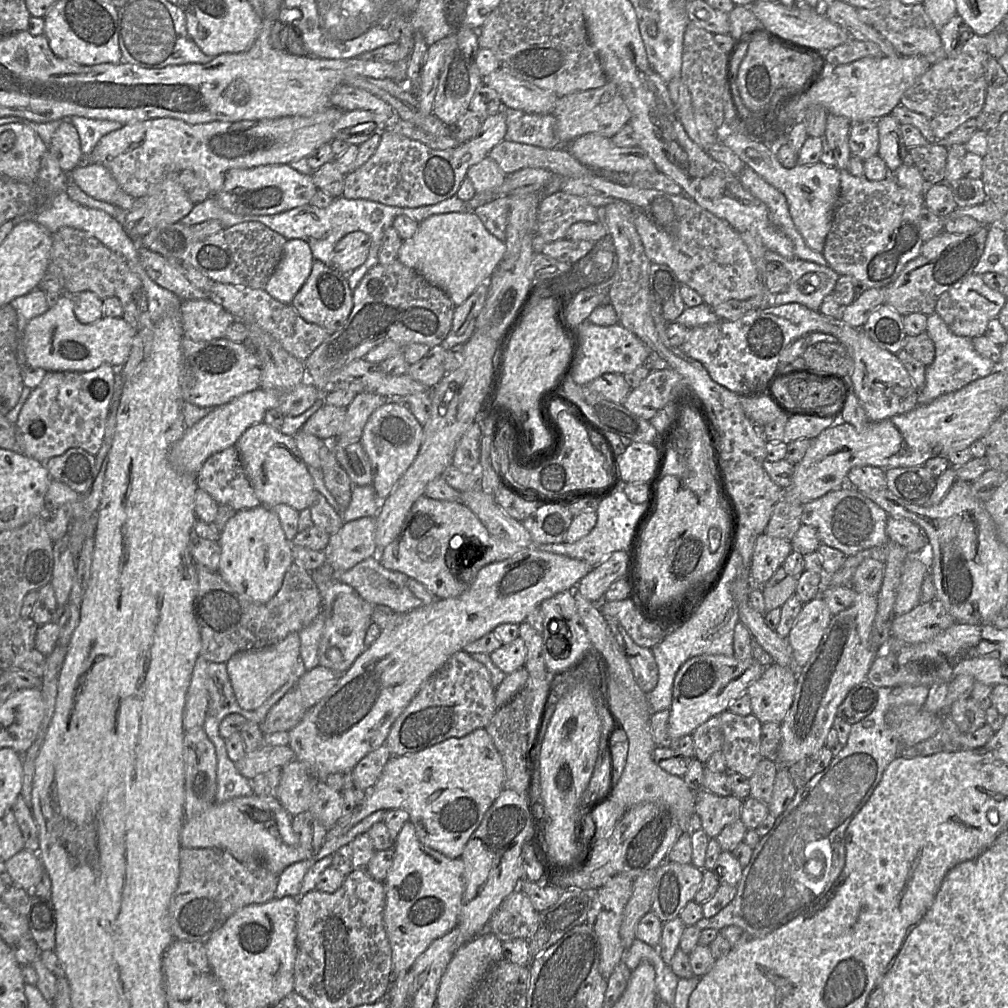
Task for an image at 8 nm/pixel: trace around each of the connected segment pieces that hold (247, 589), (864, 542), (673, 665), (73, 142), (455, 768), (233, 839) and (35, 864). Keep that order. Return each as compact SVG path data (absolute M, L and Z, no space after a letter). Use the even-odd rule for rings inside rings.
M263 505L236 511L220 531L218 544L221 548L218 574L238 593L260 604L277 594L294 561L292 543L286 539L279 518Z
M855 487L830 491L801 508L801 524L814 528L821 544L839 550L845 557L890 541L886 535L887 513Z
M735 551L726 563L715 590L703 601L695 615L681 627L665 632L662 640L650 648L658 667L657 685L651 692L646 693L651 715L670 709L674 677L688 659L703 654L733 655L733 631L739 619L737 606L730 592L730 584L741 571L741 562L740 554Z
M63 122L57 128L47 150L67 173L84 162L85 156L81 152L78 132L70 122Z
M484 728L415 753L390 756L374 786L363 790L364 798L349 816L340 818L327 830L322 844L344 834L375 811L401 809L407 812L423 845L448 858L459 858L484 813L503 789L503 778L500 756Z
M250 795L247 797L236 797L224 803L214 803L208 810L203 813L187 820L184 822L183 827L180 832L180 844L182 847L186 848L219 848L228 851L239 861L261 861L274 875L277 877L281 872L290 864L297 861L308 861L313 858L314 854L312 849L309 852L304 852L304 850L299 846L298 840L294 837L292 832L292 819L291 816L285 811L280 802L274 796L272 797L260 797L257 795Z
M22 849L5 862L5 868L11 877L13 886L31 892L43 871L37 852Z

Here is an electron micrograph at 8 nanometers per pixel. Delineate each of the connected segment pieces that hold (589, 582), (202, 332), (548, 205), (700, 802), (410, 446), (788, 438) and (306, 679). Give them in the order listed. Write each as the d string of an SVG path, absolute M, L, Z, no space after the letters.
M625 550L611 553L576 584L575 591L592 603L601 603L609 586L614 581L622 579L626 562Z
M210 299L182 300L180 307L184 334L193 341L225 338L228 326L235 321Z
M561 190L542 195L538 205L536 233L546 243L563 239L570 226L596 219L597 208L582 197Z
M701 789L695 792L694 814L701 821L701 829L709 838L715 838L724 827L740 819L743 801L735 796L718 796L707 790Z
M396 400L387 401L370 415L363 428L359 443L370 463L371 486L378 499L387 498L396 481L414 461L421 442L422 426L409 409Z
M841 412L792 416L789 417L786 423L782 441L788 444L800 438L812 440L826 428L836 426L840 423L844 423Z
M322 666L306 671L295 685L306 709L321 700L336 684L339 676L333 670Z

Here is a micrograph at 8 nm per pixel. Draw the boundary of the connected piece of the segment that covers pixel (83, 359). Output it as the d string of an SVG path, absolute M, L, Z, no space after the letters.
M64 293L53 307L27 323L22 333L24 363L46 371L78 372L94 370L102 363L123 366L135 335L135 330L123 317L101 317L89 324L80 323L74 314L71 296Z

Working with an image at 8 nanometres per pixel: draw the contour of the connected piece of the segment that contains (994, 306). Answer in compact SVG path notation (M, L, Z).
M972 274L965 278L958 286L944 292L937 300L935 311L953 334L972 339L985 334L988 322L998 317L1006 300L1007 298L1003 294L989 288L983 282L980 275Z

